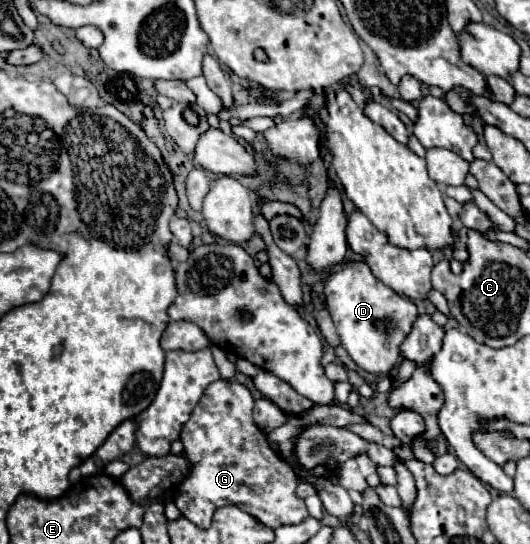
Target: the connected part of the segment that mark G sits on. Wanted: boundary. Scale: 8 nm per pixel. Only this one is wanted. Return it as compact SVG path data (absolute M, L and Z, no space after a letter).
M220 378L204 390L190 420L182 428L192 472L176 488L174 504L198 528L210 528L214 510L226 504L246 506L246 512L268 528L298 524L308 516L304 500L296 496L298 476L294 468L272 452L264 432L252 420L252 406L254 398L246 386Z

